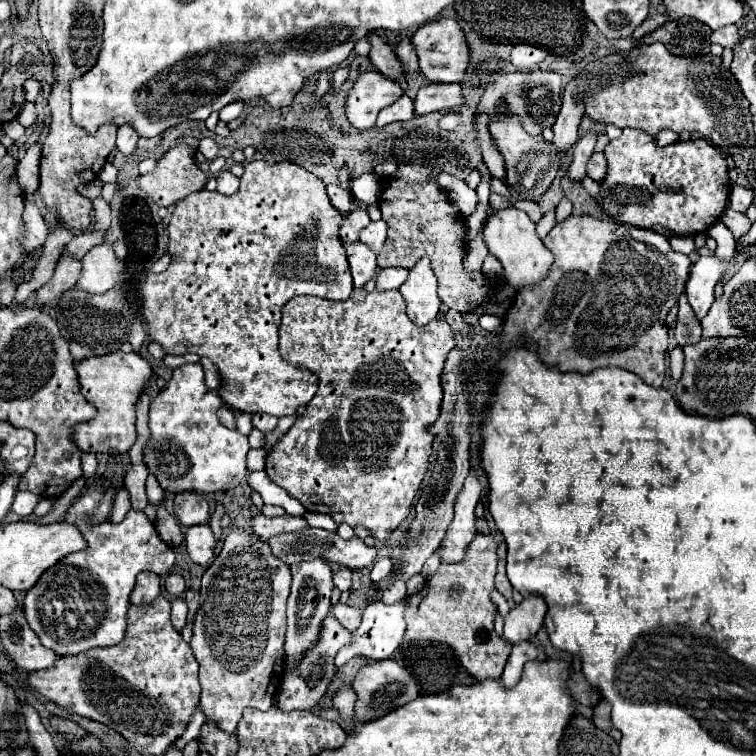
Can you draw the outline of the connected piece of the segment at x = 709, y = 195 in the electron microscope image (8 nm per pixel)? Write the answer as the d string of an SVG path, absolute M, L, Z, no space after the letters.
M625 127L621 131L621 137L609 141L603 153L607 159L607 173L599 183L599 195L595 203L615 223L625 223L639 229L653 229L655 225L663 225L673 233L689 235L707 231L719 219L727 205L731 189L731 181L727 177L727 161L717 151L717 147L705 139L675 141L667 147L659 147L655 139L647 137L645 131Z

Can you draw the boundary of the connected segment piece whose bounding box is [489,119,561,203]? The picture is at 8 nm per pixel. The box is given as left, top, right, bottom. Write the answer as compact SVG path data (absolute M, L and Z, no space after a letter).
M517 119L489 123L489 133L491 133L491 139L493 139L495 147L503 155L507 185L513 191L517 191L523 199L537 203L549 191L549 187L551 187L551 183L553 183L559 167L561 167L561 161L559 161L555 145L545 143L541 135L539 137L527 135L523 131L523 127L519 127Z

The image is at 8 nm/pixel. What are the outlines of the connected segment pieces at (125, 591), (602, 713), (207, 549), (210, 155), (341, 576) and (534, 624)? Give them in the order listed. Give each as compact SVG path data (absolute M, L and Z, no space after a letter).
M87 491L79 495L65 513L67 523L79 527L87 547L65 555L59 563L49 567L23 601L23 613L29 627L39 635L41 643L53 649L57 655L75 655L93 647L111 647L125 635L125 621L129 609L129 595L135 587L141 571L151 571L159 577L169 575L175 553L167 545L153 521L137 509L129 509L121 523L109 519L95 523L97 507L103 501L103 493Z
M599 701L599 703L593 707L593 723L595 723L599 729L607 731L609 735L615 735L617 741L621 739L619 729L615 729L613 723L611 723L611 705L609 705L607 701Z
M193 525L185 533L189 557L199 565L209 565L215 557L215 537L209 525Z
M201 139L199 141L199 151L205 155L205 159L215 159L217 157L217 151L219 151L219 147L217 147L217 143L213 141L213 139Z
M339 569L335 575L333 575L333 583L339 591L349 591L351 587L351 571L349 569Z
M527 597L505 619L505 637L509 643L531 641L543 627L547 605L541 597Z

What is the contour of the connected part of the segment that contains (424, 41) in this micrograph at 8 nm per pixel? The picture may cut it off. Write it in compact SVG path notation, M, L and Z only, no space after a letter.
M441 17L431 23L425 23L411 37L411 45L417 51L421 73L429 81L433 81L433 83L461 83L463 81L467 61L469 61L469 47L465 43L465 35L455 19Z

